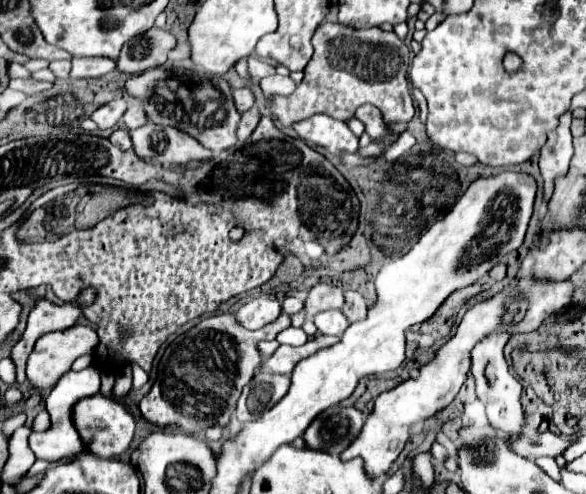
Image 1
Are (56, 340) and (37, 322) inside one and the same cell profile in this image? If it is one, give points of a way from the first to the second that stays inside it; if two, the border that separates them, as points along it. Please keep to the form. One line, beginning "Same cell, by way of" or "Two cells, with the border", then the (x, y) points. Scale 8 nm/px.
Two cells, with the border (27, 383), (27, 361), (35, 348), (37, 339), (45, 333), (69, 328), (81, 321)

